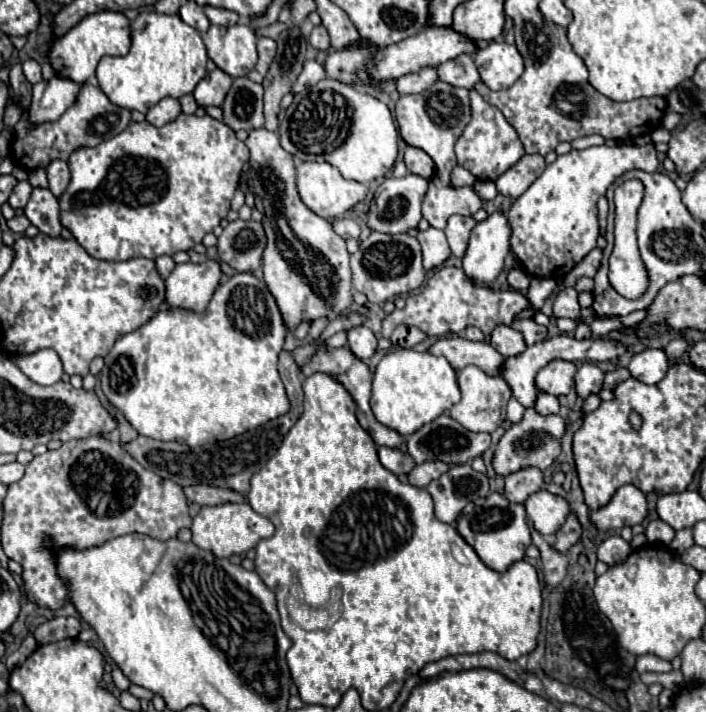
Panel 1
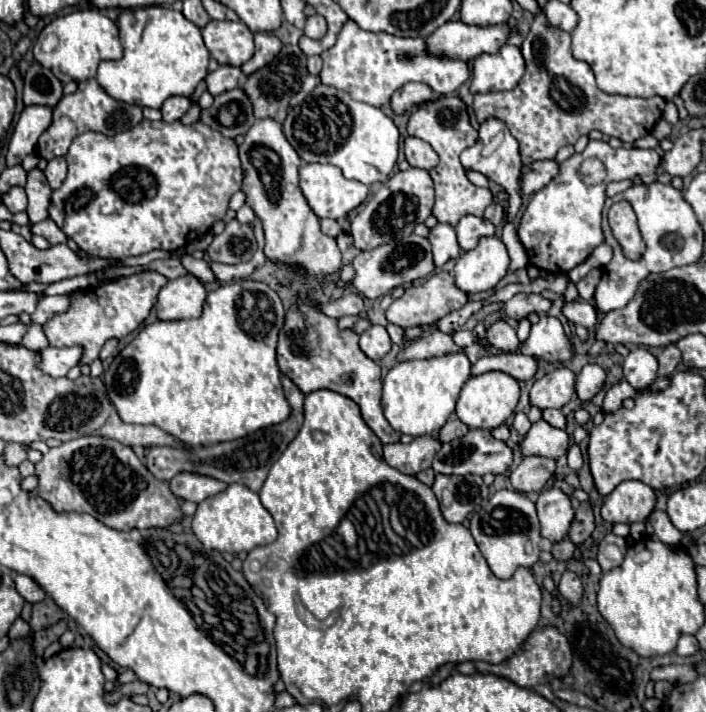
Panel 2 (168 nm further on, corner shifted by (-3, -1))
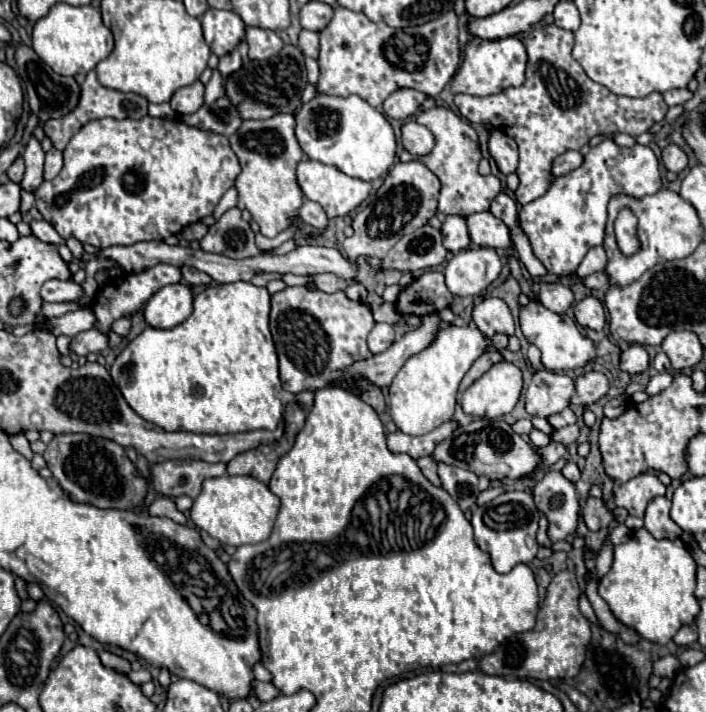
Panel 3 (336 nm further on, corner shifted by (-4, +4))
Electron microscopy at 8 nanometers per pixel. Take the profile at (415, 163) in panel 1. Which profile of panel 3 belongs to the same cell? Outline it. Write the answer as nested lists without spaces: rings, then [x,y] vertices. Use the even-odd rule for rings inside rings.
[[[406,121],[402,125],[402,145],[414,157],[422,157],[432,153],[434,149],[434,135],[416,121]]]

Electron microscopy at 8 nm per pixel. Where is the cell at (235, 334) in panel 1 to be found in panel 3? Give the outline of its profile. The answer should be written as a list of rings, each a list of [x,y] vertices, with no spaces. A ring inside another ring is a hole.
[[[246,281],[206,287],[194,299],[192,315],[172,327],[146,327],[110,367],[110,377],[126,403],[146,421],[166,431],[190,433],[240,433],[254,429],[274,431],[282,419],[276,349],[270,335],[270,293]]]

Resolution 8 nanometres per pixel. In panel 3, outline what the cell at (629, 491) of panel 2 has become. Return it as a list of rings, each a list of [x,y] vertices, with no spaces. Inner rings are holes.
[[[642,473],[614,489],[614,503],[634,517],[644,517],[646,505],[658,495],[664,495],[664,485],[654,473]]]

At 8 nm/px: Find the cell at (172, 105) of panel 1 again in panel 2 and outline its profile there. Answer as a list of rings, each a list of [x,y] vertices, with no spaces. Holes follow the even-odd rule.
[[[171,96],[165,100],[163,108],[161,108],[161,114],[163,114],[163,120],[165,122],[175,122],[179,120],[191,106],[191,100],[187,96]]]

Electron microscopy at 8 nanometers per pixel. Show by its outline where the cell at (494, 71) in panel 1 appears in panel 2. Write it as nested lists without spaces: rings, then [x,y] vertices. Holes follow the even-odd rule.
[[[505,44],[495,54],[479,54],[473,60],[469,90],[473,94],[513,90],[523,74],[525,60],[521,50],[513,44]]]

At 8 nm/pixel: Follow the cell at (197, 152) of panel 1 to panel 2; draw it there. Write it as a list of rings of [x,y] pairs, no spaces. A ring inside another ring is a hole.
[[[143,120],[133,130],[115,136],[89,130],[71,142],[65,160],[69,174],[61,188],[51,194],[49,218],[55,220],[81,250],[103,258],[141,256],[155,248],[171,252],[197,240],[197,236],[209,232],[215,220],[225,216],[229,198],[241,190],[243,180],[235,140],[217,134],[217,130],[201,122],[185,126],[181,122]]]

